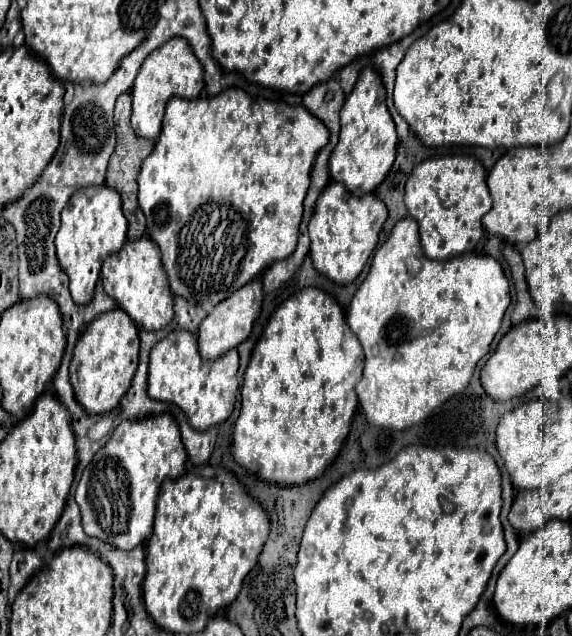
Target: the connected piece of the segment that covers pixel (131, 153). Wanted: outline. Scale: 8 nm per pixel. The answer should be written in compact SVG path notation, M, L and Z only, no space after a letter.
M123 93L119 99L117 99L117 105L115 105L115 131L117 131L117 147L115 147L115 153L111 155L109 159L109 169L107 169L107 187L115 189L119 195L121 195L121 201L123 201L123 213L129 221L129 231L127 231L127 239L129 241L135 241L139 237L145 235L145 215L137 203L137 175L139 175L139 169L141 169L141 163L143 159L153 151L153 141L149 139L139 139L137 135L133 135L133 129L131 129L131 95L129 93Z

